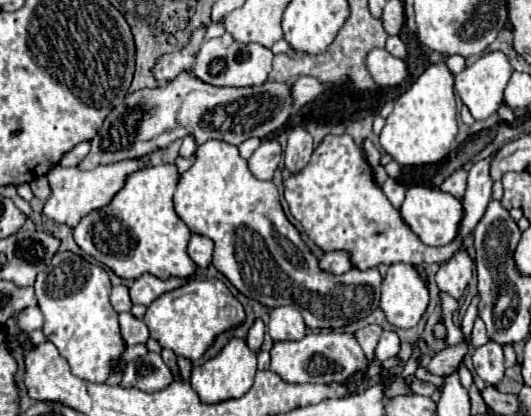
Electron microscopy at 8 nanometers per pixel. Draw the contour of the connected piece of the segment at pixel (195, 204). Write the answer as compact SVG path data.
M208 140L202 146L198 146L196 156L198 158L194 166L186 170L178 182L174 194L174 208L176 214L184 220L184 224L192 232L208 236L214 242L212 264L234 284L238 292L270 308L278 308L286 302L294 302L306 326L310 326L312 330L344 328L356 320L366 318L370 312L378 308L380 284L382 284L382 276L378 268L368 268L368 270L350 268L340 276L320 270L316 256L300 238L300 232L286 218L280 206L280 196L276 186L272 182L256 180L248 170L248 162L240 158L236 146L230 146L220 140Z

